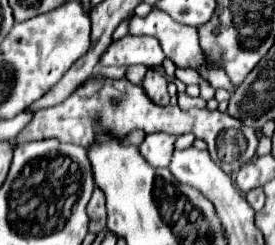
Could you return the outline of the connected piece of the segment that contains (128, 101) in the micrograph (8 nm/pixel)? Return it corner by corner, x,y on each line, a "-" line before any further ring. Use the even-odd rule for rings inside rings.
100,75
86,79
62,103
36,111
34,117
30,119
30,123
18,133
16,145
24,145
28,141
36,141
36,139
44,139
44,137
56,137
58,141
72,143
72,145
82,145
84,149
88,149
88,147
94,145
94,131
98,127
104,133
112,133
112,137
124,137
134,129
140,129
144,133
164,131
164,133
170,133
170,135
192,133
194,137
200,137
208,143
208,151
210,151
214,163
220,165
226,173
236,171
240,165
248,163
252,159
252,155
256,153
256,133
254,133
254,129
242,125
242,121
236,121
236,117
230,117
228,113
220,113
220,111
208,111
208,109
182,111
180,107
172,107
172,105
166,105
166,107
156,105
156,103
150,101
150,97
146,95
146,91
140,85
130,83
126,77
106,79
106,77
100,77
-
226,129
240,129
244,133
246,141
248,141
246,151
232,163
222,161
216,153
216,137

